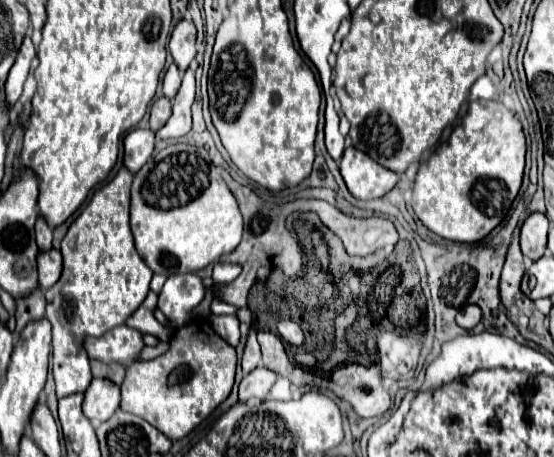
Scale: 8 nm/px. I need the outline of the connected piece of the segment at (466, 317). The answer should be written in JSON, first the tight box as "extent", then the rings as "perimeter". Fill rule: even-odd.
{"extent":[456,305,482,329],"perimeter":[[[464,305],[458,311],[458,315],[456,315],[456,323],[460,327],[464,327],[464,329],[472,329],[472,327],[476,327],[480,323],[480,317],[482,317],[480,307],[476,307],[476,305]]]}

